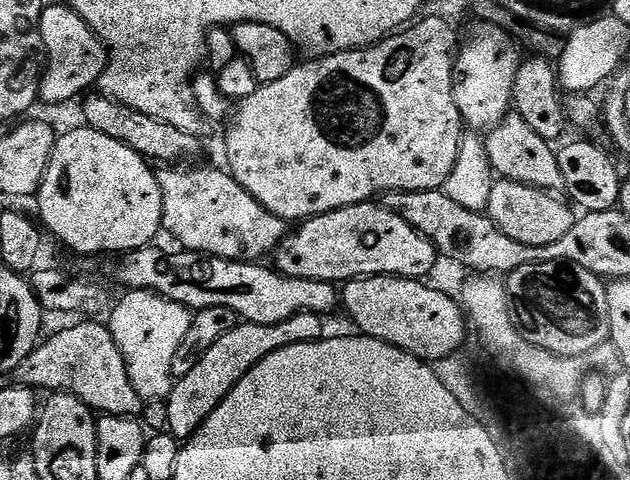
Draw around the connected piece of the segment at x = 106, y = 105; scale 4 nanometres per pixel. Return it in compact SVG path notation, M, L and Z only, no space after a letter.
M100 93L93 94L84 100L84 103L86 102L84 126L95 129L99 133L107 133L107 137L115 137L120 143L135 149L135 153L157 165L164 164L166 161L196 160L193 158L200 153L202 143L198 136L187 133L183 129L175 129L175 125L161 123L155 117L147 117L147 113L139 113L111 97Z

